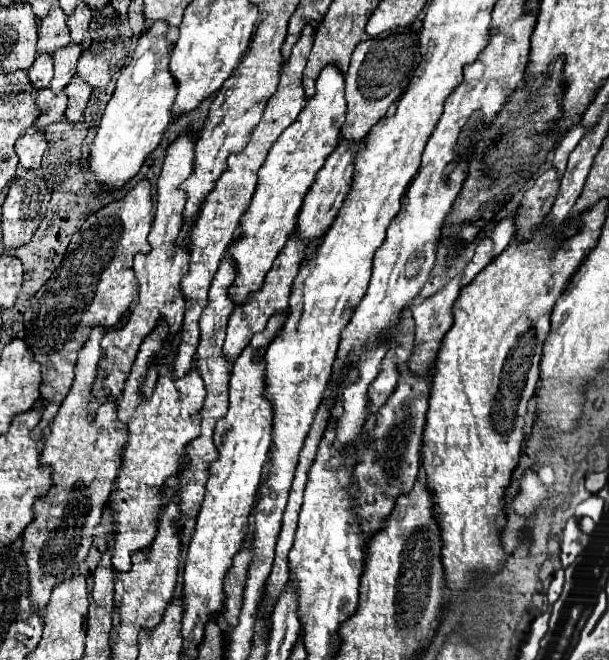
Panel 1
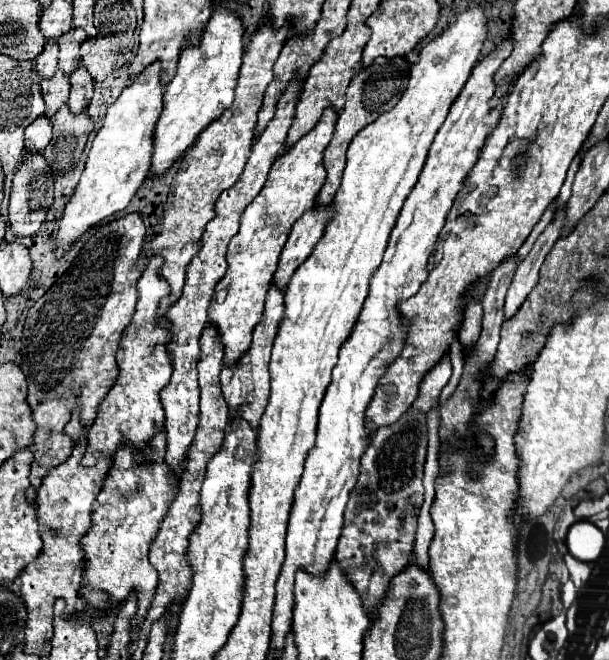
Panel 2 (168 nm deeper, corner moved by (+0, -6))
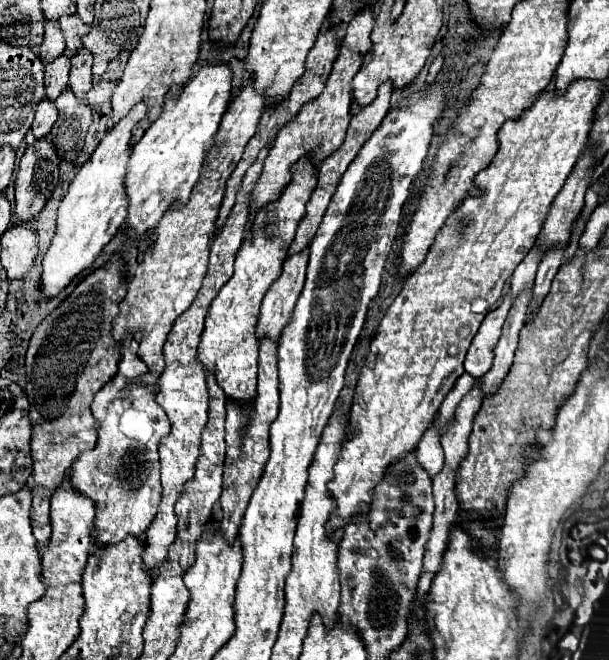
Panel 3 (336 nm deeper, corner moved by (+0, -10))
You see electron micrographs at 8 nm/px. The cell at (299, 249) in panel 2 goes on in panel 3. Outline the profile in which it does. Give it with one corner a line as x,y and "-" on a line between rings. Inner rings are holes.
304,248
298,254
286,256
280,278
272,282
272,286
264,296
264,302
260,308
260,320
256,326
258,338
270,336
278,340
282,326
286,326
286,322
290,320
290,310
294,308
294,302
302,292
306,264
308,264
308,248

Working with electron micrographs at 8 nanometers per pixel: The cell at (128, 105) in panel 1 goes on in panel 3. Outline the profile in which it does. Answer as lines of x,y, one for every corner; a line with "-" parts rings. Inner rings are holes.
138,102
114,128
106,132
88,162
82,164
80,172
72,180
68,194
60,200
58,208
58,228
52,244
44,256
44,272
40,290
50,298
56,296
70,280
92,266
100,250
112,240
120,224
128,216
128,194
124,186
124,176
128,172
128,162
132,156
132,130
148,116
146,102

